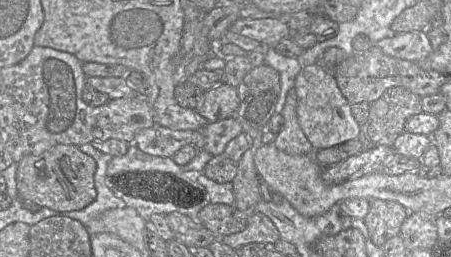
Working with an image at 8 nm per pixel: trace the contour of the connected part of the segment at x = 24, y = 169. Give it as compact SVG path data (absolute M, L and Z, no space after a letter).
M57 144L38 155L27 155L18 162L18 196L23 202L60 212L81 210L96 199L95 172L95 160L78 146Z

